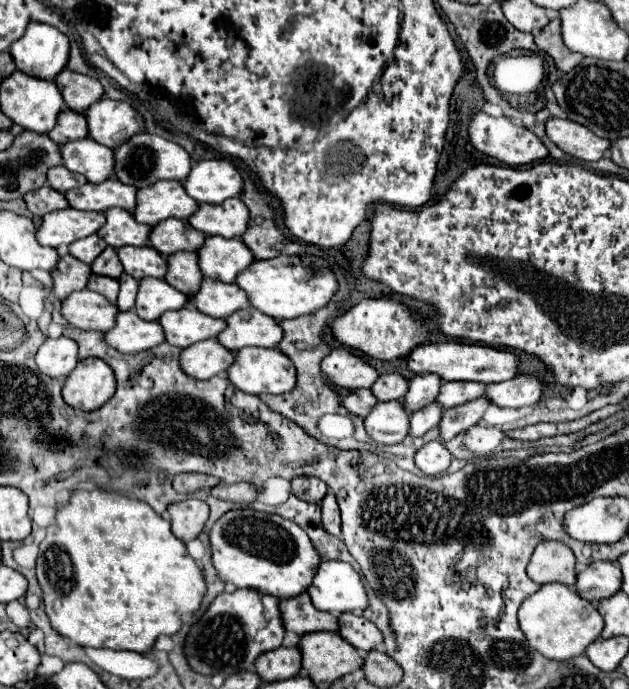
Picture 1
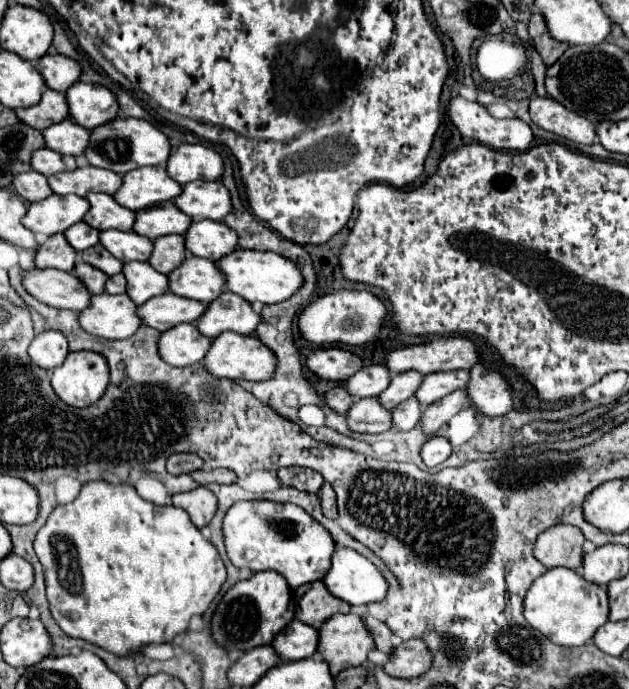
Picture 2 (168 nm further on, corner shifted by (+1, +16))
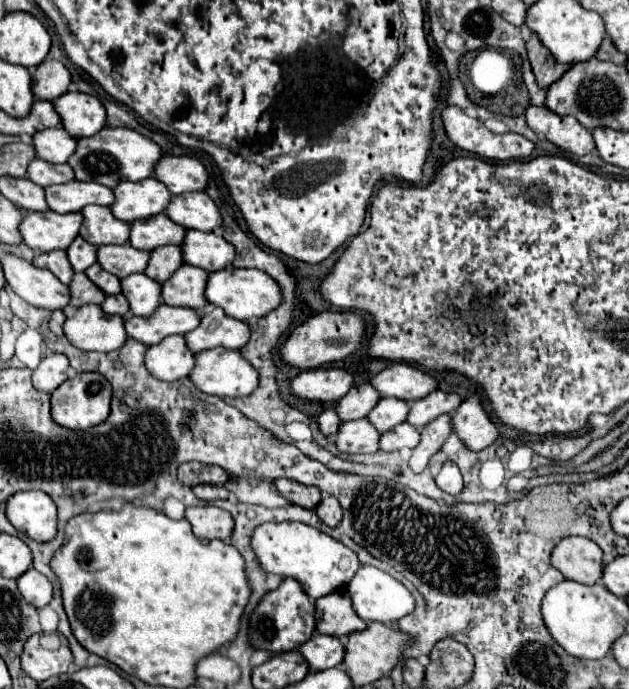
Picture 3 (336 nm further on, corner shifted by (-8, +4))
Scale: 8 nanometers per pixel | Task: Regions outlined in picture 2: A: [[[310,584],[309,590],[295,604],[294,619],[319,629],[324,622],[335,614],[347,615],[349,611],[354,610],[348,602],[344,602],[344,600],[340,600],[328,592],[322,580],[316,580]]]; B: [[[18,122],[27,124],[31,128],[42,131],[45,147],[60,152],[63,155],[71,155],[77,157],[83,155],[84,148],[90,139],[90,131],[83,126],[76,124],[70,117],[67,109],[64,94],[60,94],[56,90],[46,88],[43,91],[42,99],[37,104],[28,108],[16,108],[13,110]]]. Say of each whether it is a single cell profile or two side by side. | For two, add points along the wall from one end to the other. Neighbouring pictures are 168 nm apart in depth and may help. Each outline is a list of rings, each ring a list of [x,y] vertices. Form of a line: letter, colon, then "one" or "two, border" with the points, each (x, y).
A: one
B: two, border (67, 116), (65, 119), (52, 123), (41, 130)

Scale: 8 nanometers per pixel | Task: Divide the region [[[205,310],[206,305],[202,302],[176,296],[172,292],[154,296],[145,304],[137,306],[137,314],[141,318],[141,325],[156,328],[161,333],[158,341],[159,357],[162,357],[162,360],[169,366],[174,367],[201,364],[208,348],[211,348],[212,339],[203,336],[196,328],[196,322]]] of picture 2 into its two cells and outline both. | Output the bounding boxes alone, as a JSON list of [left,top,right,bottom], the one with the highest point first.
[[137,292,206,333],[158,323,212,367]]

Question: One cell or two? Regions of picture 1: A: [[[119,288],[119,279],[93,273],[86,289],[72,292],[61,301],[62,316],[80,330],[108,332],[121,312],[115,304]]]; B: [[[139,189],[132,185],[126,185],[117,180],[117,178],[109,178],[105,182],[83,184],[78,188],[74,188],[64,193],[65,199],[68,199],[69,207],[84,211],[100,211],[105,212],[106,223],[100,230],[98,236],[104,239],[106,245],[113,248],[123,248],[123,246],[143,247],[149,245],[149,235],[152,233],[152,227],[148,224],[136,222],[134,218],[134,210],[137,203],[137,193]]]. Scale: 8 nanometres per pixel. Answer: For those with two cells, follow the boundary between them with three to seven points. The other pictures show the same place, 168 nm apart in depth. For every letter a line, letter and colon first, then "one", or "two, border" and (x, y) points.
A: two, border (86, 289), (96, 291), (114, 303)
B: two, border (104, 211), (116, 206), (127, 209), (132, 213)

